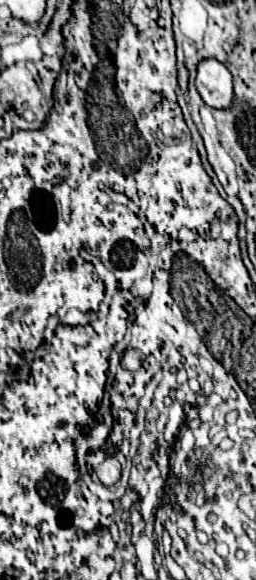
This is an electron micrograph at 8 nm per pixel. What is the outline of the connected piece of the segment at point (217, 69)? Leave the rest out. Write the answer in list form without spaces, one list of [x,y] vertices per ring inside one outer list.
[[[210,58],[210,60],[202,60],[198,64],[196,88],[202,96],[202,100],[216,110],[226,110],[234,102],[232,74],[218,60]]]

